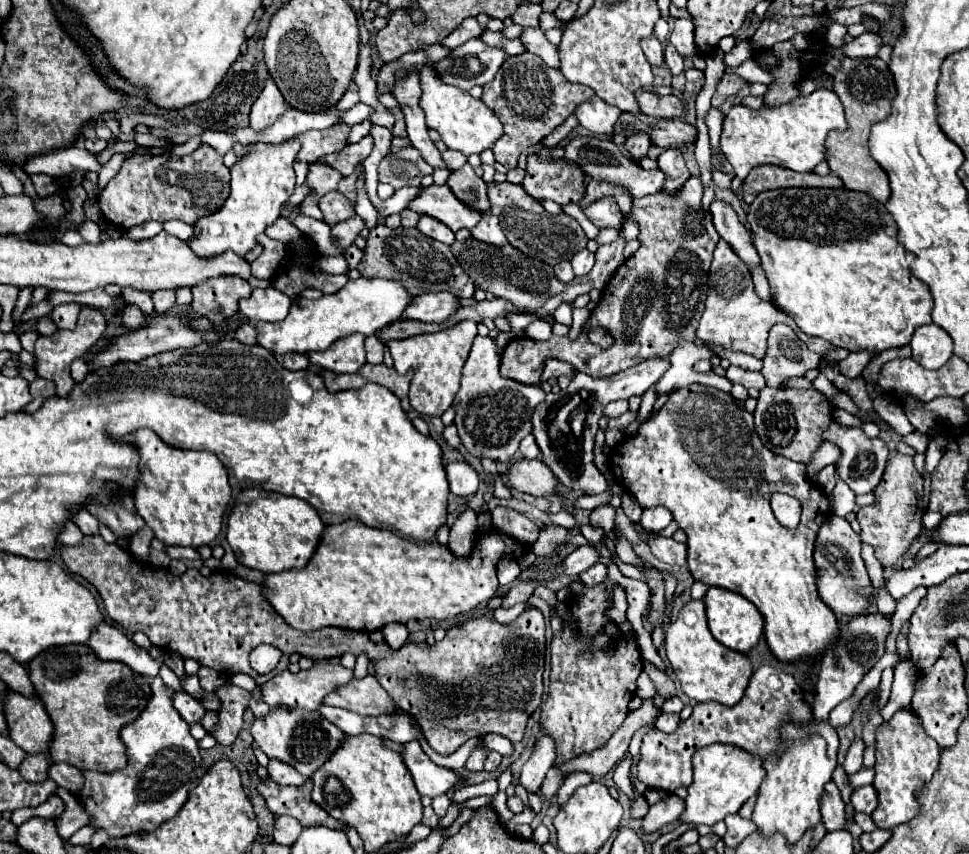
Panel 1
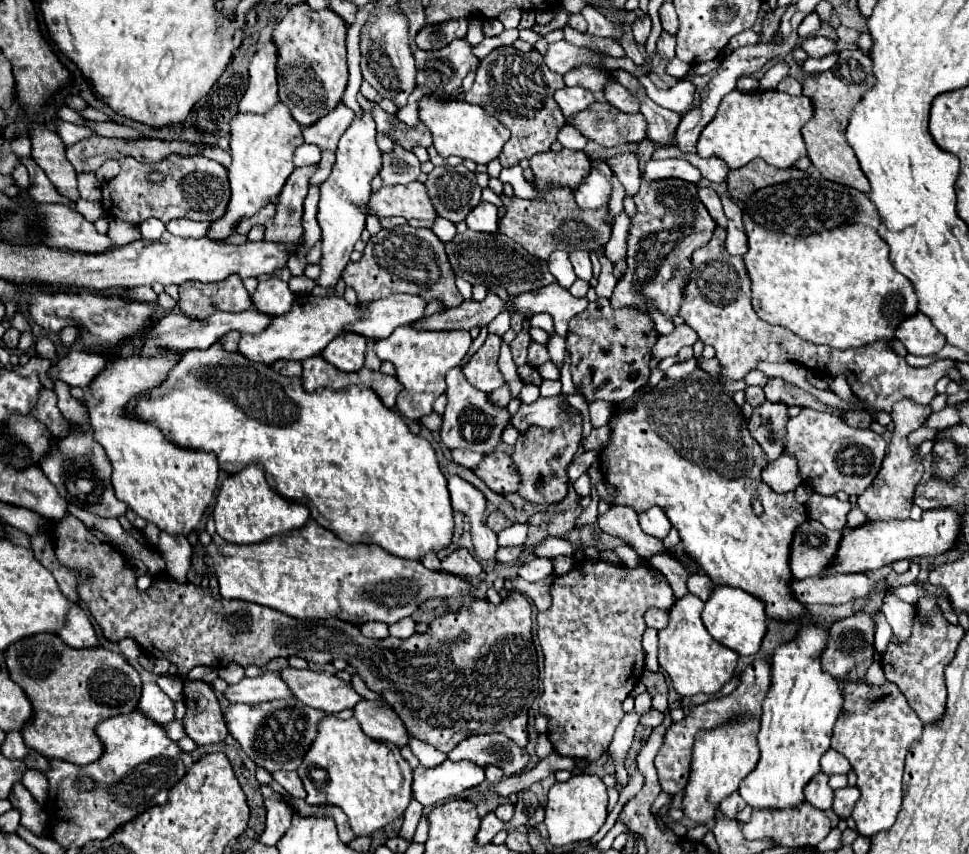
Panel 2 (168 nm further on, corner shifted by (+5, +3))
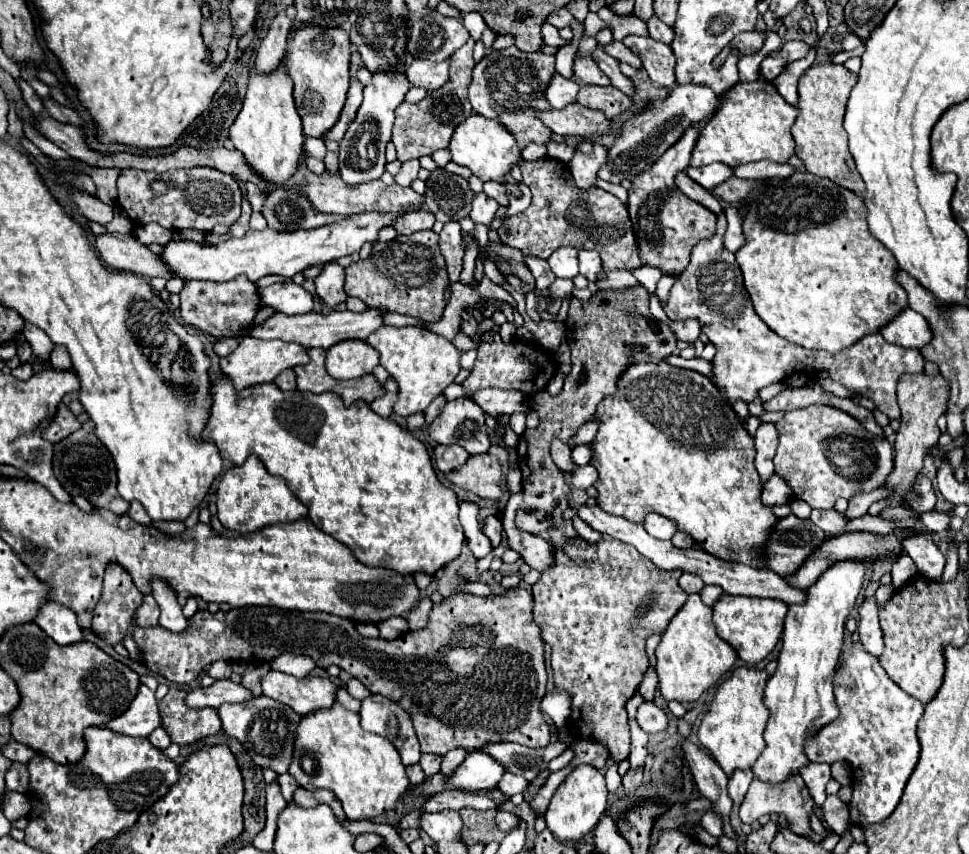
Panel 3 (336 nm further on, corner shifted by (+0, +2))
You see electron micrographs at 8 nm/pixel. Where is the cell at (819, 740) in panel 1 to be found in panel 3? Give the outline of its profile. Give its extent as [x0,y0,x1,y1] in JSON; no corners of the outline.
[753,560,869,784]

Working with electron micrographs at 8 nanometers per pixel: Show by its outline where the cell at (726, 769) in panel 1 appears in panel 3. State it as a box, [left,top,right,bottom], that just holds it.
[697,666,769,776]

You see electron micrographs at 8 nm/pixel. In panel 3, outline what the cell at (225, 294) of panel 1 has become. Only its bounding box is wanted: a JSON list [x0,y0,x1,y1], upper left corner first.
[179,276,261,338]

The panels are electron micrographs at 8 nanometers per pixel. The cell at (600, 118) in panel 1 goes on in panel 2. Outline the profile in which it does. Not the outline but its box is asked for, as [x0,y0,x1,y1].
[554,87,596,121]

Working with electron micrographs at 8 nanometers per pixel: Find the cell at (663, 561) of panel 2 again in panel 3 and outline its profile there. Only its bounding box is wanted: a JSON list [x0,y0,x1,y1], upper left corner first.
[679,572,705,594]

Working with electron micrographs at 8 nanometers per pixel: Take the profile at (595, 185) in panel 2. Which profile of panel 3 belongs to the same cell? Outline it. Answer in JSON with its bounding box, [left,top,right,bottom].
[569,140,607,190]

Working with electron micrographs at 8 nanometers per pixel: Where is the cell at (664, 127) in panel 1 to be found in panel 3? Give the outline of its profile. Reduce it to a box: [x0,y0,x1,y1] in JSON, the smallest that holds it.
[539,104,609,138]

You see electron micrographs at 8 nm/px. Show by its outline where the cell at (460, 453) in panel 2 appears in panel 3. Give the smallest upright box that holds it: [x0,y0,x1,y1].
[433,446,469,472]

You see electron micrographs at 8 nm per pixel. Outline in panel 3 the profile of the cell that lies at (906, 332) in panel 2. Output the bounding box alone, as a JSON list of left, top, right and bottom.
[881,308,931,350]

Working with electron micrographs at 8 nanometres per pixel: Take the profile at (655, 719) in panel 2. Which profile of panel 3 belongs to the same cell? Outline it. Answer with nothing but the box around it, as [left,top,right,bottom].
[637,702,667,734]

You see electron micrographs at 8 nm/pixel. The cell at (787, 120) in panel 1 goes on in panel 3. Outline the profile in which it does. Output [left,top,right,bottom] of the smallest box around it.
[689,80,799,166]

